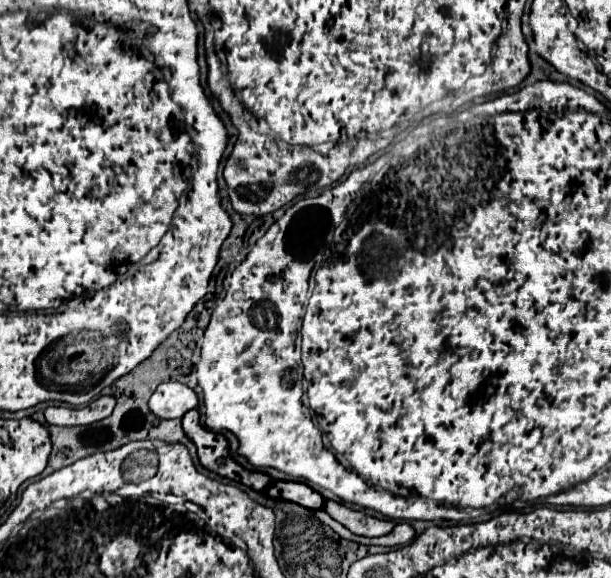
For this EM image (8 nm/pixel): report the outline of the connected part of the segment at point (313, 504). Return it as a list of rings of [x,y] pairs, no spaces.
[[[275,482],[265,490],[265,494],[271,498],[277,498],[277,500],[301,504],[311,510],[319,510],[325,506],[325,498],[303,482]]]

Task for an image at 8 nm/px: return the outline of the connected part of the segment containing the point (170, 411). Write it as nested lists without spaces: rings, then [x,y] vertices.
[[[181,382],[159,384],[149,400],[149,408],[159,418],[183,418],[189,410],[197,408],[197,394]]]

